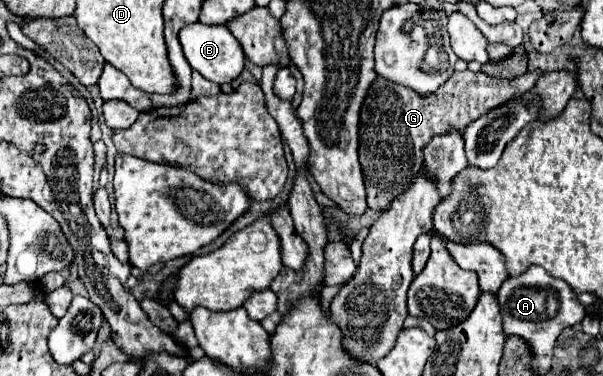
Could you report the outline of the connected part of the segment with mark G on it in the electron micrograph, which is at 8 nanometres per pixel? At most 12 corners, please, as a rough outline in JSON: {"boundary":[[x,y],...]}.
{"boundary":[[455,71],[427,97],[379,77],[361,107],[359,161],[383,211],[433,135],[529,91]]}

